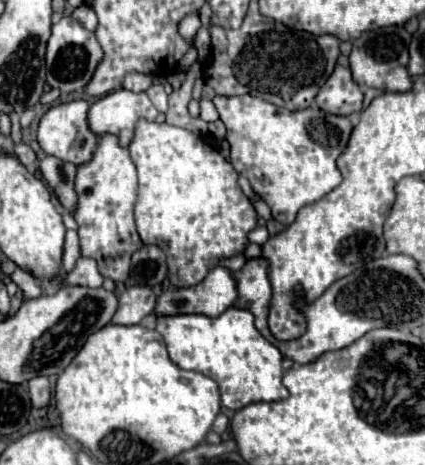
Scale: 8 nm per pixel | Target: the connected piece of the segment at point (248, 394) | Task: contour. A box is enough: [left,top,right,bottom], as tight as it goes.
[155,307,289,411]

